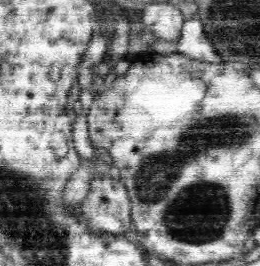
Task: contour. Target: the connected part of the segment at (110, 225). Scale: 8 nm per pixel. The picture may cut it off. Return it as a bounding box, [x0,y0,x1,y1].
[81,170,132,236]

